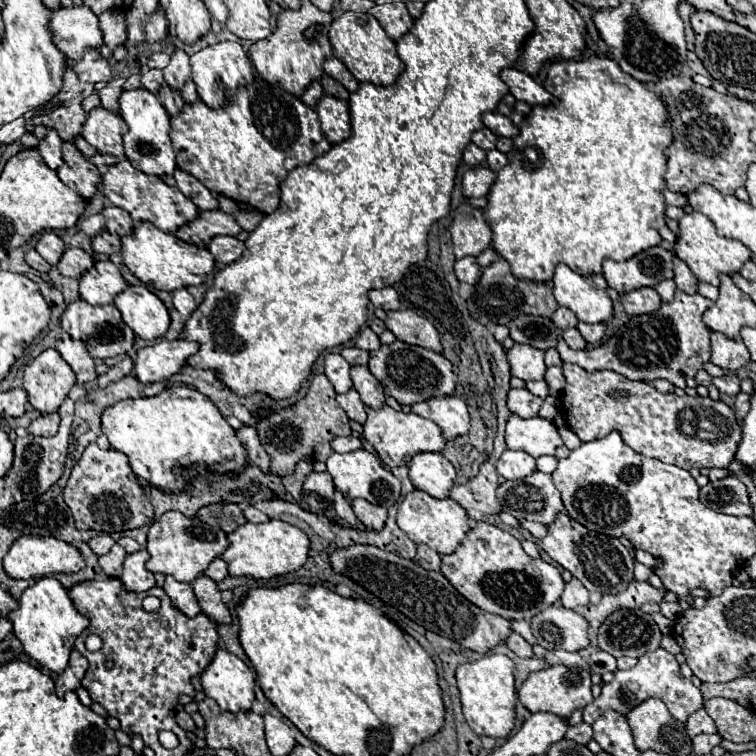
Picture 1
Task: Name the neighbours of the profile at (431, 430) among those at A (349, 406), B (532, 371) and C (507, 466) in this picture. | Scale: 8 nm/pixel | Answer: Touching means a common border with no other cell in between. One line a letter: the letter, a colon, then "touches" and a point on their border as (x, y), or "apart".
A: touches (366, 415)
B: apart
C: apart

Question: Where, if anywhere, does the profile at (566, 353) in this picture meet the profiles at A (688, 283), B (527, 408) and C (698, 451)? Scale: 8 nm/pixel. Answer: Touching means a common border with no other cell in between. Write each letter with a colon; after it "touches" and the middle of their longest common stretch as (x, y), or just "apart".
A: touches (685, 292)
B: apart
C: touches (606, 369)

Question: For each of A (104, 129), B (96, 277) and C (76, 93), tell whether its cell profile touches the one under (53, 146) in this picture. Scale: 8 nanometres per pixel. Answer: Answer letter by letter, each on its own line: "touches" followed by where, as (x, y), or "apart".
A: apart
B: apart
C: touches (57, 133)

